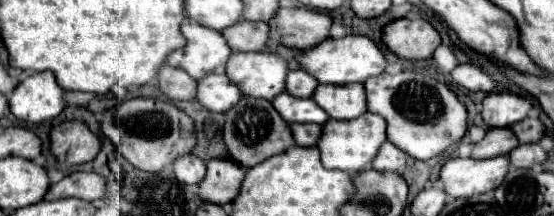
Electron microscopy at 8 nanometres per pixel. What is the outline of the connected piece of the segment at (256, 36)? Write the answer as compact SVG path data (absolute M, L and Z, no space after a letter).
M240 21L238 25L232 25L230 29L224 29L222 35L230 43L234 51L266 51L270 41L270 25L268 23L252 23L252 21Z

